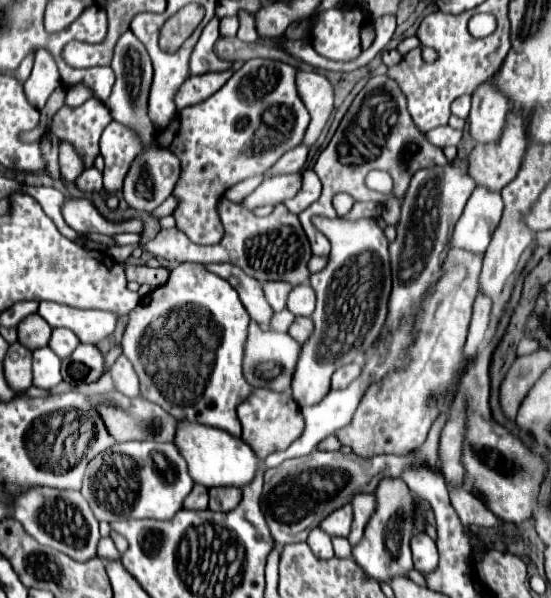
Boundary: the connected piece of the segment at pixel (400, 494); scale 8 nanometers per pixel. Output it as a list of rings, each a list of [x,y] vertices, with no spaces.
[[[385,478],[381,480],[377,492],[377,510],[367,524],[365,536],[361,542],[353,548],[353,560],[359,564],[363,570],[363,576],[367,580],[375,582],[391,582],[397,576],[409,578],[409,570],[413,570],[413,560],[411,560],[411,550],[409,550],[409,540],[413,536],[413,508],[415,508],[415,498],[411,496],[407,484],[403,484],[399,478]]]

